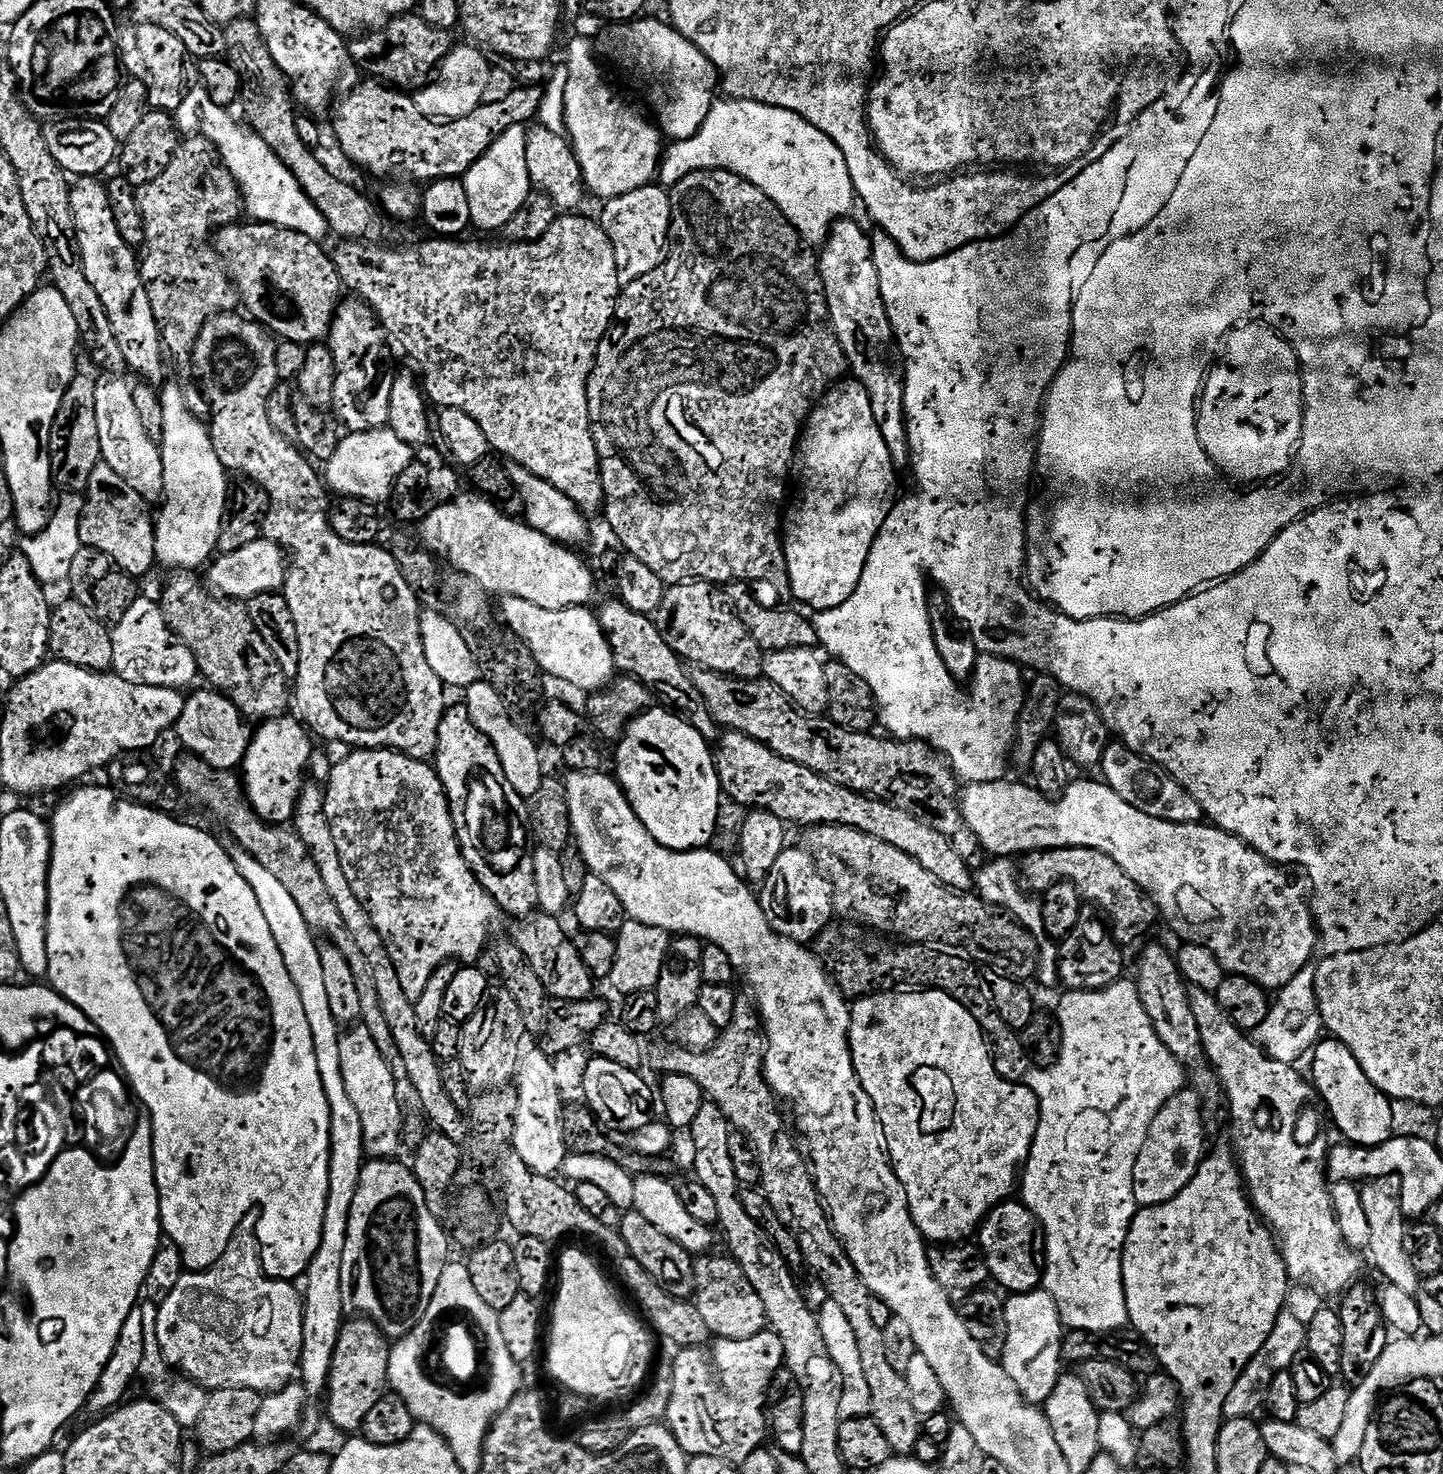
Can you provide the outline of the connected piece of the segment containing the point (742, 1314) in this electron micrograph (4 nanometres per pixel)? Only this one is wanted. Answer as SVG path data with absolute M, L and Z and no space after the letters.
M704 1254L695 1261L694 1303L713 1337L721 1340L754 1338L769 1327L766 1306L762 1306L762 1298L758 1298L758 1290L750 1286L750 1278L746 1278L742 1266L738 1266L738 1262L733 1260L731 1255L716 1255Z

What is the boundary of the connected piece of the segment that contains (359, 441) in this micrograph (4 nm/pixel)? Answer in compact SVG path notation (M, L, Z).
M381 426L369 432L352 432L343 437L334 454L326 462L328 469L323 469L322 479L329 493L337 492L337 497L349 496L355 500L365 500L380 506L391 501L392 491L406 466L414 462L413 445L402 442L391 428Z

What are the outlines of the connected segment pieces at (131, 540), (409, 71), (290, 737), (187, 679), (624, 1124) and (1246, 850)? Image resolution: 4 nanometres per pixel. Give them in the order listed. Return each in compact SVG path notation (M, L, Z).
M101 462L98 466L94 466L94 470L90 474L87 493L82 500L81 545L85 548L102 550L102 554L109 556L123 572L127 572L133 578L141 578L140 576L146 575L152 567L157 567L158 564L156 559L156 522L153 509L151 512L148 508L151 508L149 501L144 500L142 494L138 494L138 490L134 490L134 486L130 486L130 482L126 482L126 478L114 474L114 470L110 470L108 464Z
M419 14L398 16L388 21L383 28L356 38L361 40L351 41L350 60L362 71L368 72L364 74L385 85L400 90L419 90L452 51L454 41L448 36L451 35L445 29L430 26Z
M285 714L273 720L263 721L256 732L251 735L242 765L242 779L245 784L245 792L251 802L252 809L268 824L285 825L289 823L296 812L297 800L306 782L302 773L305 772L312 756L311 735L305 725L293 715Z
M138 598L132 603L130 610L126 610L126 614L122 614L122 618L116 624L111 625L111 629L112 641L114 642L112 668L116 675L126 678L131 684L188 690L193 687L191 684L198 680L198 669L194 654L172 633L164 617L164 609L157 601L155 604L152 600Z
M601 1056L589 1061L584 1068L587 1111L591 1112L605 1129L613 1128L620 1134L635 1133L644 1126L650 1126L658 1112L658 1096L654 1088L640 1077L641 1073L635 1068L618 1066L618 1062L610 1062Z
M1009 778L970 784L963 789L960 796L961 817L965 825L967 826L968 824L977 840L988 850L988 856L992 858L1003 856L1016 858L1027 852L1039 852L1045 849L1068 847L1088 847L1092 850L1100 850L1103 854L1108 854L1110 858L1114 858L1114 862L1130 876L1132 881L1155 901L1156 907L1159 908L1164 920L1165 918L1168 920L1181 920L1188 927L1189 934L1192 935L1189 937L1195 943L1203 944L1204 947L1209 948L1224 969L1229 973L1253 980L1254 983L1263 986L1265 989L1283 989L1296 975L1309 967L1308 959L1311 958L1312 951L1318 948L1318 928L1314 923L1313 909L1310 907L1309 901L1307 904L1294 889L1288 888L1287 878L1280 873L1283 871L1273 861L1266 859L1256 849L1250 848L1246 841L1239 840L1239 838L1233 836L1230 832L1223 832L1221 828L1217 828L1211 823L1175 823L1173 820L1164 820L1146 814L1145 811L1130 806L1130 802L1126 802L1124 798L1118 798L1118 794L1114 794L1114 790L1110 785L1101 782L1099 779L1096 780L1073 779L1068 787L1060 793L1058 798L1045 795L1031 783L1015 784Z

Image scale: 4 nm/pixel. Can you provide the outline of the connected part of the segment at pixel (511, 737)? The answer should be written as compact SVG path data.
M481 682L471 684L466 689L466 696L468 696L466 697L468 713L474 726L479 732L486 734L486 738L495 746L502 766L512 777L514 790L518 790L518 794L525 798L531 798L534 794L538 794L538 786L542 786L542 782L546 778L544 764L540 761L540 752L536 749L535 742L512 721L513 713L505 704L498 690L489 682Z

